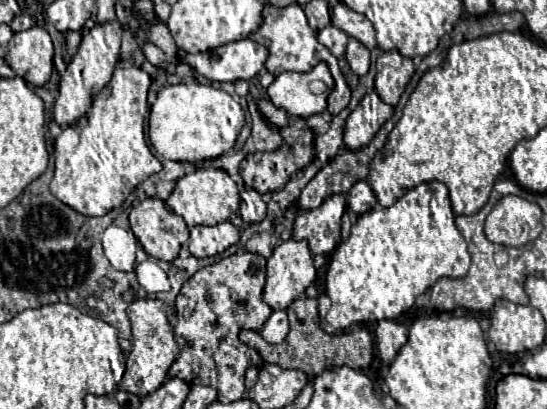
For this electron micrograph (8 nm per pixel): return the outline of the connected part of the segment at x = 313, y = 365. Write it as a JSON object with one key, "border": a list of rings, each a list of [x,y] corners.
{"border":[[[297,298],[289,308],[287,308],[287,316],[289,316],[289,324],[291,330],[287,334],[287,338],[279,344],[269,344],[261,338],[259,332],[253,330],[243,330],[239,334],[239,338],[253,350],[259,352],[259,356],[263,358],[263,362],[269,364],[277,364],[281,368],[295,368],[305,372],[309,378],[315,378],[317,374],[321,374],[325,368],[339,368],[339,366],[349,366],[349,368],[363,370],[370,367],[374,358],[374,344],[372,337],[365,328],[355,330],[355,334],[327,334],[321,330],[319,326],[319,318],[317,318],[317,300],[315,298]]]}

